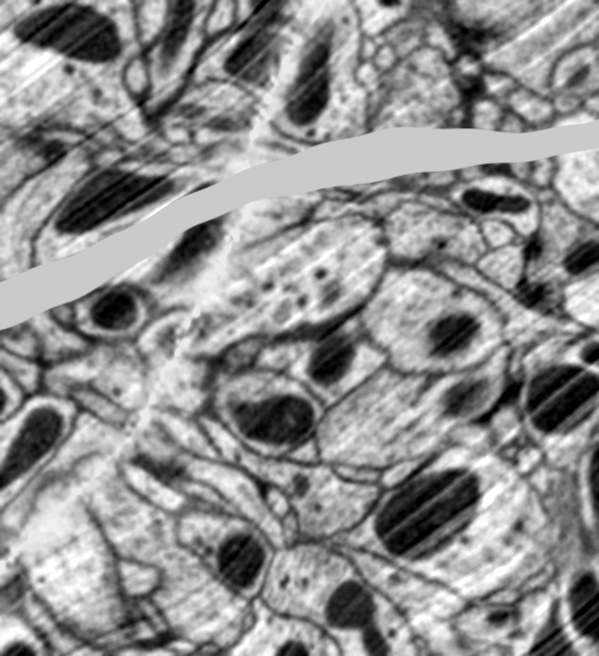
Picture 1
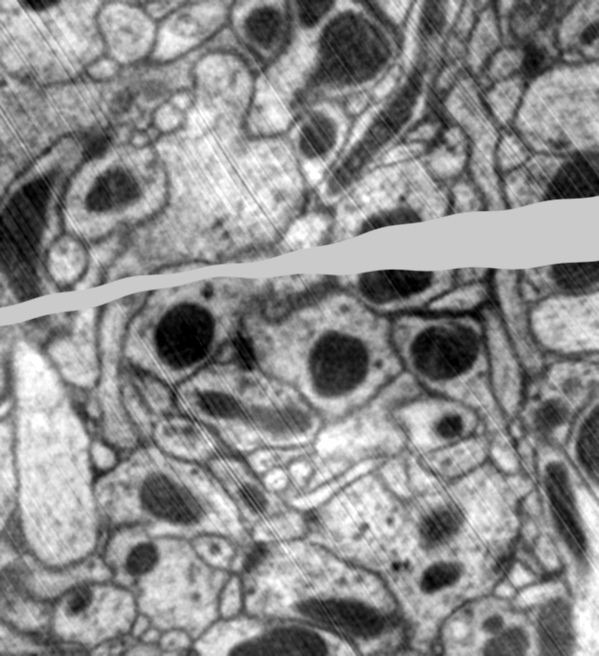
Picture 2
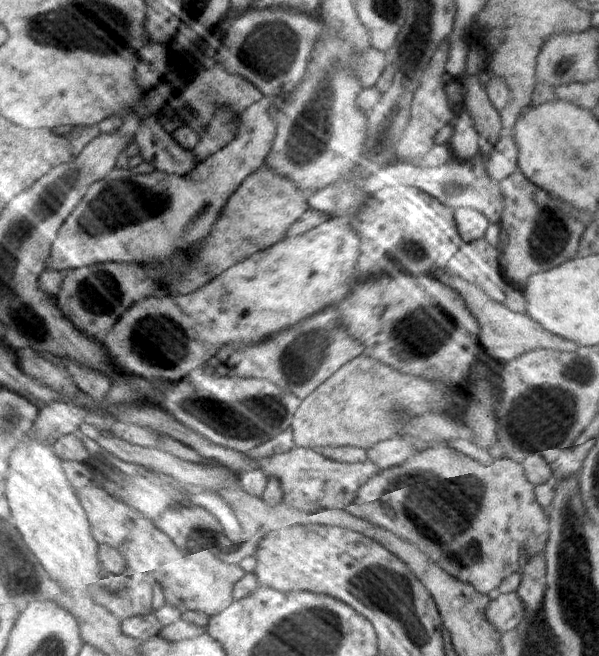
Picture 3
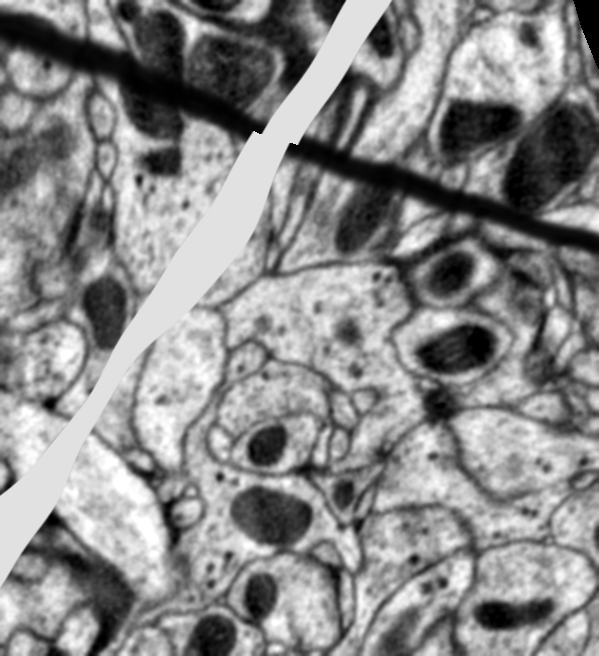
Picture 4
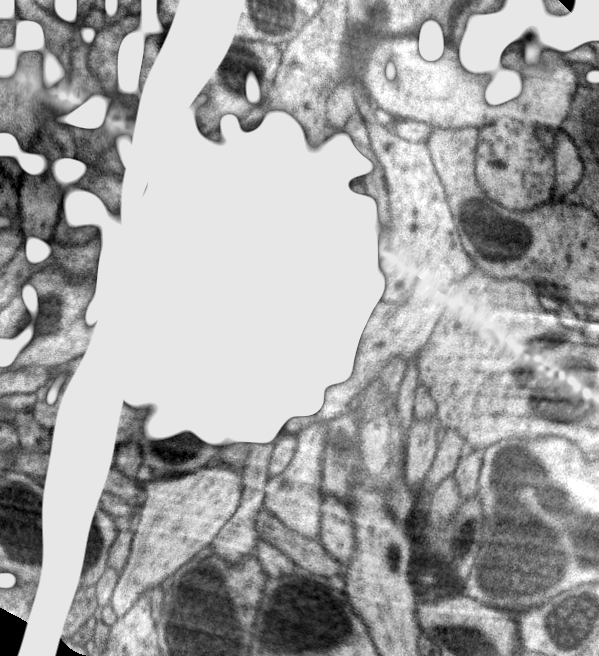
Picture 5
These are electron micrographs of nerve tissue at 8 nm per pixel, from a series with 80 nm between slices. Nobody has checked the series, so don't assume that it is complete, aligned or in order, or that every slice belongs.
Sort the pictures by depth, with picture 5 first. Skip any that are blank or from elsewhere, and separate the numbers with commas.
5, 4, 2, 3, 1

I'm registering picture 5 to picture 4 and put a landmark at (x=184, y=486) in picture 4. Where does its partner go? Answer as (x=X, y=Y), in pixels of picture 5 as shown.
(x=358, y=126)

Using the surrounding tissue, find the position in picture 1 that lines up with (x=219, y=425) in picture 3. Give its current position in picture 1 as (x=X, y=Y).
(x=243, y=423)

